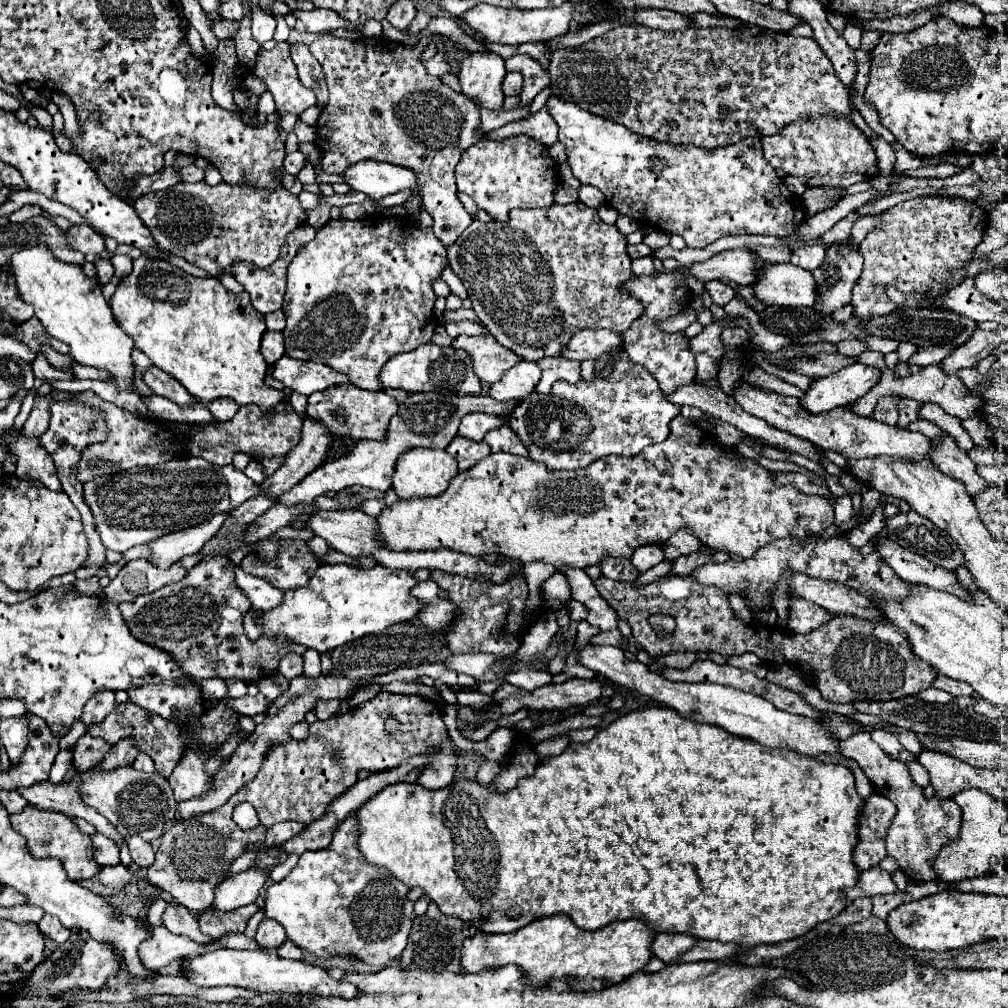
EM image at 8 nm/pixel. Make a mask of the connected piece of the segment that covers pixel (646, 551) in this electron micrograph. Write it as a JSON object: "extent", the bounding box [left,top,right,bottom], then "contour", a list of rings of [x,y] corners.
{"extent":[631,544,665,572],"contour":[[[653,544],[637,548],[637,552],[635,552],[635,554],[633,554],[633,558],[631,558],[633,566],[635,566],[635,568],[639,568],[641,572],[649,570],[651,566],[655,566],[655,564],[659,564],[659,562],[663,562],[663,560],[665,560],[663,550],[661,550],[659,546],[653,546]]]}

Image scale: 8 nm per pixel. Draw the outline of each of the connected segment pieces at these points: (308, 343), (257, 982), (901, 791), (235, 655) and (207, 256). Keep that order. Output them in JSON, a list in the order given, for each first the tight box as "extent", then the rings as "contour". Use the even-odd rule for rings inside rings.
[{"extent":[283,214,449,390],"contour":[[[383,214],[367,216],[363,220],[331,220],[329,224],[325,224],[317,232],[317,238],[313,242],[309,242],[307,246],[303,246],[297,252],[297,256],[291,260],[291,264],[287,268],[287,292],[285,292],[285,302],[283,302],[283,312],[285,312],[285,318],[287,318],[287,326],[283,330],[287,354],[291,358],[297,358],[297,360],[313,360],[313,362],[329,364],[337,372],[347,374],[357,388],[383,390],[383,384],[379,380],[379,372],[381,372],[383,364],[395,354],[411,352],[411,350],[419,348],[421,344],[431,342],[433,330],[437,326],[437,320],[435,320],[435,314],[433,314],[433,304],[435,304],[433,280],[441,278],[441,272],[447,264],[449,264],[449,258],[447,258],[445,246],[437,240],[437,236],[433,234],[431,228],[419,228],[419,224],[415,220],[409,220],[409,218],[391,220],[391,218],[383,218]]]},{"extent":[181,948,357,998],"contour":[[[219,948],[201,956],[187,956],[181,966],[181,974],[197,984],[197,986],[237,986],[255,990],[259,994],[317,994],[319,996],[341,996],[341,998],[353,998],[357,994],[357,988],[353,984],[335,982],[321,966],[313,966],[305,960],[283,960],[275,952],[251,952],[251,950],[229,950]]]},{"extent":[841,732,961,882],"contour":[[[859,732],[859,734],[843,740],[841,754],[859,762],[859,766],[865,770],[865,774],[873,782],[875,790],[879,794],[887,796],[897,806],[897,816],[895,816],[895,820],[889,828],[889,836],[887,836],[889,856],[897,860],[899,868],[907,874],[909,880],[913,880],[913,882],[937,880],[937,872],[933,870],[935,858],[945,844],[949,844],[951,840],[957,838],[959,826],[961,826],[961,808],[955,804],[955,800],[953,798],[941,800],[937,796],[925,798],[923,788],[913,782],[907,764],[891,758],[877,742],[871,740],[871,736],[867,732]],[[863,752],[865,752],[865,762],[859,762]]]},{"extent":[121,556,305,684],"contour":[[[225,556],[209,558],[193,566],[183,580],[121,604],[121,614],[131,634],[169,652],[189,678],[235,678],[245,684],[273,676],[287,650],[305,652],[303,646],[289,642],[285,636],[271,638],[263,634],[259,640],[249,640],[243,630],[243,616],[249,610],[251,602],[235,582],[235,564]]]},{"extent":[133,182,307,276],"contour":[[[181,182],[163,192],[149,192],[133,202],[135,212],[151,230],[157,242],[163,242],[163,250],[193,262],[207,270],[211,276],[229,272],[237,260],[247,260],[257,268],[267,268],[277,260],[279,248],[285,244],[285,236],[307,220],[299,198],[285,188],[253,188],[249,184],[225,184],[209,186],[205,182],[189,184]]]}]

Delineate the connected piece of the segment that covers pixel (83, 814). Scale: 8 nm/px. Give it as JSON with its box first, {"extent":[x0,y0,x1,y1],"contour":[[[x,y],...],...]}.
{"extent":[17,778,123,844],"contour":[[[75,778],[71,784],[33,784],[29,788],[17,790],[17,792],[21,796],[25,796],[29,804],[33,804],[41,810],[55,810],[55,812],[63,812],[67,816],[83,818],[89,824],[93,824],[97,828],[97,832],[105,834],[113,842],[119,844],[123,840],[123,836],[117,836],[117,830],[113,828],[113,824],[109,824],[109,820],[105,820],[103,816],[97,816],[97,812],[93,812],[93,808],[85,808],[85,804],[81,804],[81,798],[77,796]]]}

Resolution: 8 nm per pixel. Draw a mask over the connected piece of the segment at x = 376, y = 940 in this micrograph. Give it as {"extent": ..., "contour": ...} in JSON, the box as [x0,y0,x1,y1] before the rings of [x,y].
{"extent":[263,816,415,966],"contour":[[[347,816],[337,826],[329,848],[301,854],[297,868],[293,868],[293,872],[281,882],[269,886],[263,912],[267,918],[281,922],[289,940],[293,940],[299,948],[313,952],[321,960],[331,954],[357,954],[357,958],[365,964],[385,966],[389,960],[401,956],[415,920],[413,902],[407,898],[409,890],[411,888],[399,882],[389,870],[377,868],[361,856],[357,848],[357,820],[355,816]]]}

